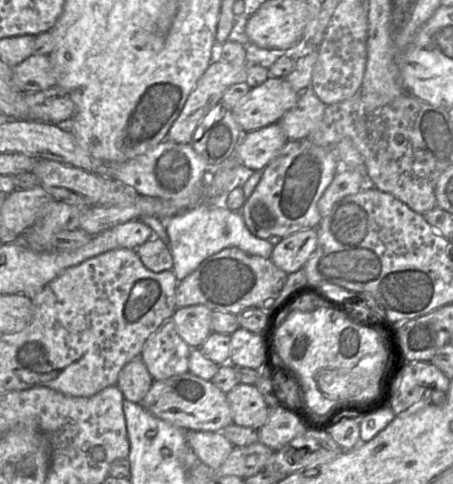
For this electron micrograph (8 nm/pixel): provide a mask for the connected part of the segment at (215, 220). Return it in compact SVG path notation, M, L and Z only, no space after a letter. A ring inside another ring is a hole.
M200 202L163 221L173 258L172 271L178 281L191 274L204 260L225 248L238 247L247 253L269 259L274 247L273 242L250 232L240 211L232 211L222 203Z

